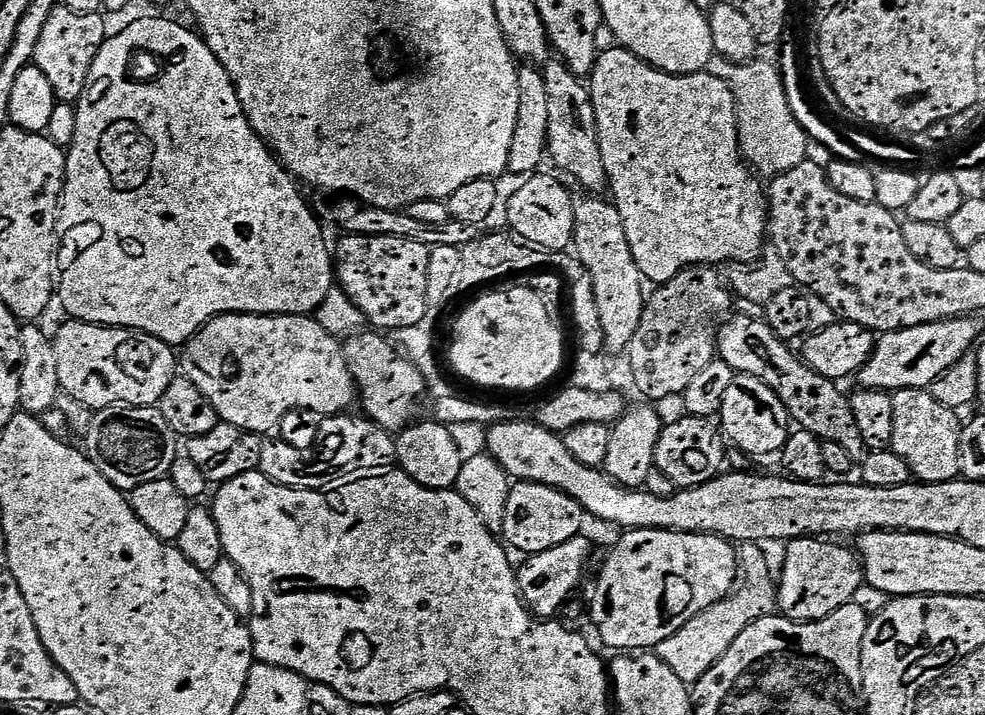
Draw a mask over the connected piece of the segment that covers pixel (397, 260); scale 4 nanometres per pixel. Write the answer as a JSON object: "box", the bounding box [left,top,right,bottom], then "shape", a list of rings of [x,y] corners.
{"box":[334,234,430,330],"shape":[[[348,234],[344,241],[334,248],[334,280],[339,291],[348,295],[348,300],[360,311],[361,317],[368,320],[373,329],[395,330],[402,327],[420,326],[430,315],[426,294],[426,274],[430,274],[430,248],[414,238],[397,236],[361,236]]]}

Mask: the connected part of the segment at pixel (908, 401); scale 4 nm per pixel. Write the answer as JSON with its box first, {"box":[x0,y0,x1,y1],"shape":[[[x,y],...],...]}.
{"box":[891,388,960,484],"shape":[[[903,388],[891,393],[894,406],[893,452],[910,466],[921,484],[945,484],[960,476],[960,429],[957,409],[942,406],[927,388]]]}

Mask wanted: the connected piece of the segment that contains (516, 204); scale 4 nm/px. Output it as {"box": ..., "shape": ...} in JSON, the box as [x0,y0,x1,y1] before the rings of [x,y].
{"box":[507,174,576,252],"shape":[[[533,174],[523,181],[524,184],[508,200],[507,227],[521,241],[541,250],[568,252],[573,247],[574,238],[574,206],[576,200],[568,193],[563,179],[555,180],[545,174]]]}

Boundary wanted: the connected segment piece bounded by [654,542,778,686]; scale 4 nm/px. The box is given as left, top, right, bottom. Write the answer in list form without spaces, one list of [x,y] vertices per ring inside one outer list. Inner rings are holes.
[[[756,542],[741,543],[738,548],[740,577],[732,593],[722,598],[722,602],[710,606],[710,610],[702,610],[702,614],[690,618],[690,622],[686,622],[686,626],[682,626],[678,634],[670,634],[670,638],[666,638],[654,649],[655,655],[659,656],[662,662],[666,662],[666,666],[670,666],[670,670],[674,670],[674,674],[678,674],[684,684],[695,685],[696,681],[702,678],[702,674],[706,674],[706,670],[714,666],[714,662],[718,662],[722,654],[730,650],[730,646],[734,646],[734,638],[738,638],[738,634],[742,634],[746,626],[777,611],[778,580],[774,575],[774,568],[768,565],[767,554],[760,548],[763,547]]]

